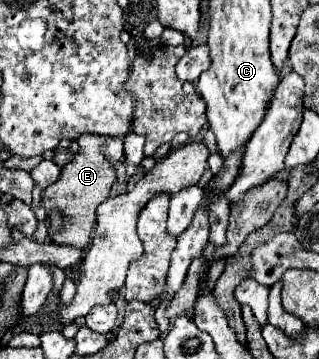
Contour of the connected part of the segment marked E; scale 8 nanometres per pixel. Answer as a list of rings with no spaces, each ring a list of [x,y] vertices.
[[[82,135],[78,137],[80,153],[62,169],[60,179],[42,191],[42,205],[46,211],[60,211],[64,215],[64,225],[58,233],[52,233],[52,243],[70,245],[76,249],[86,249],[90,245],[92,227],[96,221],[96,207],[108,199],[110,189],[116,181],[116,171],[102,155],[100,145],[106,137],[102,135]]]

